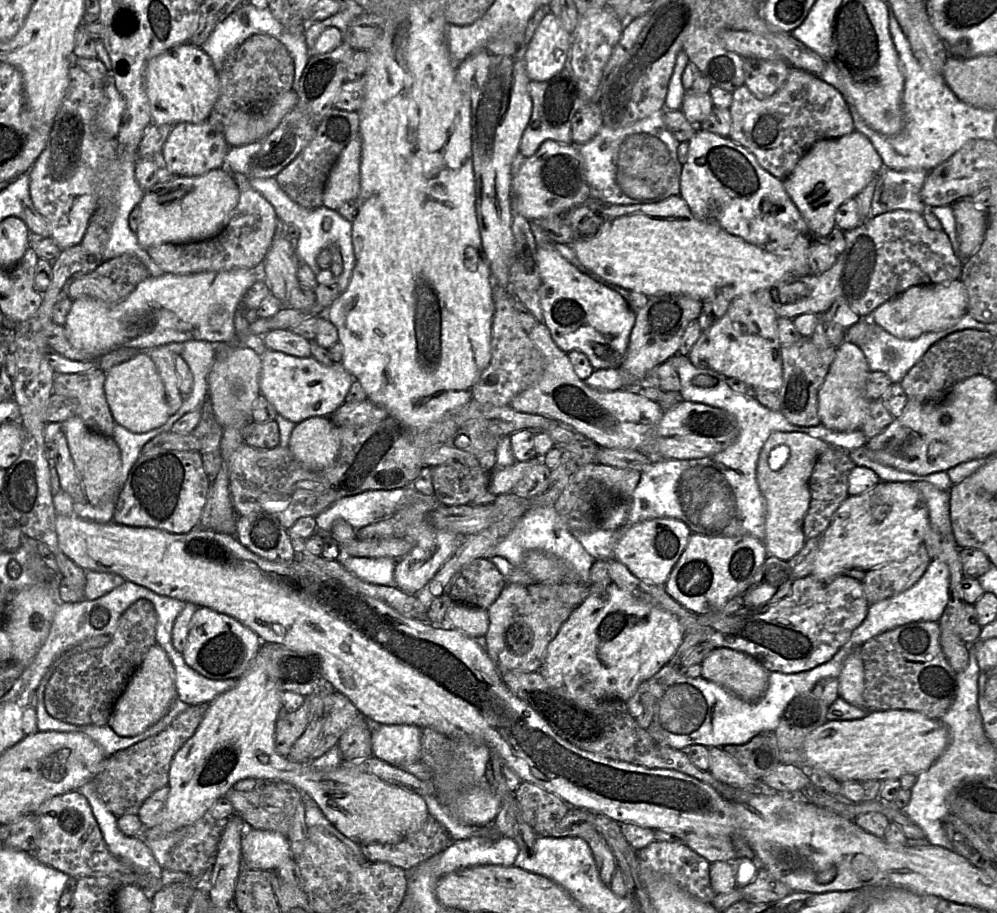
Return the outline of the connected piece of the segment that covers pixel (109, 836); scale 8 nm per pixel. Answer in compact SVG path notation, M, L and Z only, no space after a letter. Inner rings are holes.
M92 782L78 788L88 797L109 851L119 859L131 864L138 872L153 879L160 879L163 869L156 862L142 837L126 836L118 826L118 818L98 795Z

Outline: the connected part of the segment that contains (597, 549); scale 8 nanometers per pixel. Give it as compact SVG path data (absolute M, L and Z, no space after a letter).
M677 353L667 361L673 364L680 376L679 393L682 399L732 414L739 425L739 438L725 450L706 458L658 460L646 466L632 496L631 511L625 525L616 530L598 528L588 533L573 534L595 560L615 560L615 548L629 528L658 518L680 520L692 533L723 537L751 535L764 542L766 504L756 478L758 458L773 432L797 432L800 426L787 420L781 411L766 408L755 396L744 396L733 391L724 375L695 367L688 356Z

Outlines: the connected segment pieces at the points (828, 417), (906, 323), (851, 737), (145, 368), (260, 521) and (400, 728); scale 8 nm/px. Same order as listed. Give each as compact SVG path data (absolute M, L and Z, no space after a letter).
M843 341L837 347L835 358L818 393L820 424L839 432L860 430L870 406L870 400L866 396L870 372L868 362L857 345Z
M960 280L908 288L896 297L878 306L871 320L899 339L914 339L926 332L936 332L956 324L968 312L967 297Z
M885 710L885 711L868 711L867 716L857 720L843 721L826 721L822 726L811 732L804 742L804 765L803 768L818 768L824 770L833 779L839 783L845 781L885 781L890 779L898 779L906 774L918 775L927 770L944 752L948 745L948 732L946 727L939 719L928 717L920 712L910 710Z
M138 352L128 361L108 370L104 390L115 423L133 433L158 428L171 416L163 382L147 352Z
M267 512L238 516L236 537L249 551L273 562L292 560L298 546L289 529Z
M373 723L373 756L395 767L420 760L422 729L410 724Z

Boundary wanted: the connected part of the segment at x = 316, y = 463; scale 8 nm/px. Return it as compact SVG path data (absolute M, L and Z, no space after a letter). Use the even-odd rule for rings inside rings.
M310 417L296 424L288 442L293 456L314 471L330 467L339 446L338 428L329 417Z

